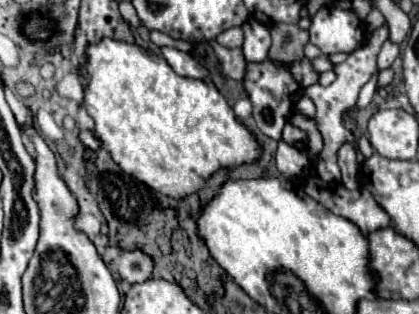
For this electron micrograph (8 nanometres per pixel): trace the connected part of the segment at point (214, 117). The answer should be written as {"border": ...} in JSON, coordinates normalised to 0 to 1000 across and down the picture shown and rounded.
{"border":[[[248,124],[234,143],[215,143],[205,169],[205,226],[215,258],[200,296],[200,341],[229,392],[224,424],[305,557],[344,576],[368,608],[411,634],[434,634],[477,608],[516,545],[535,532],[558,538],[625,506],[621,449],[587,398],[578,398],[578,385],[568,385],[554,341],[511,271],[477,252],[430,245],[411,226],[391,182],[296,131]]]}

